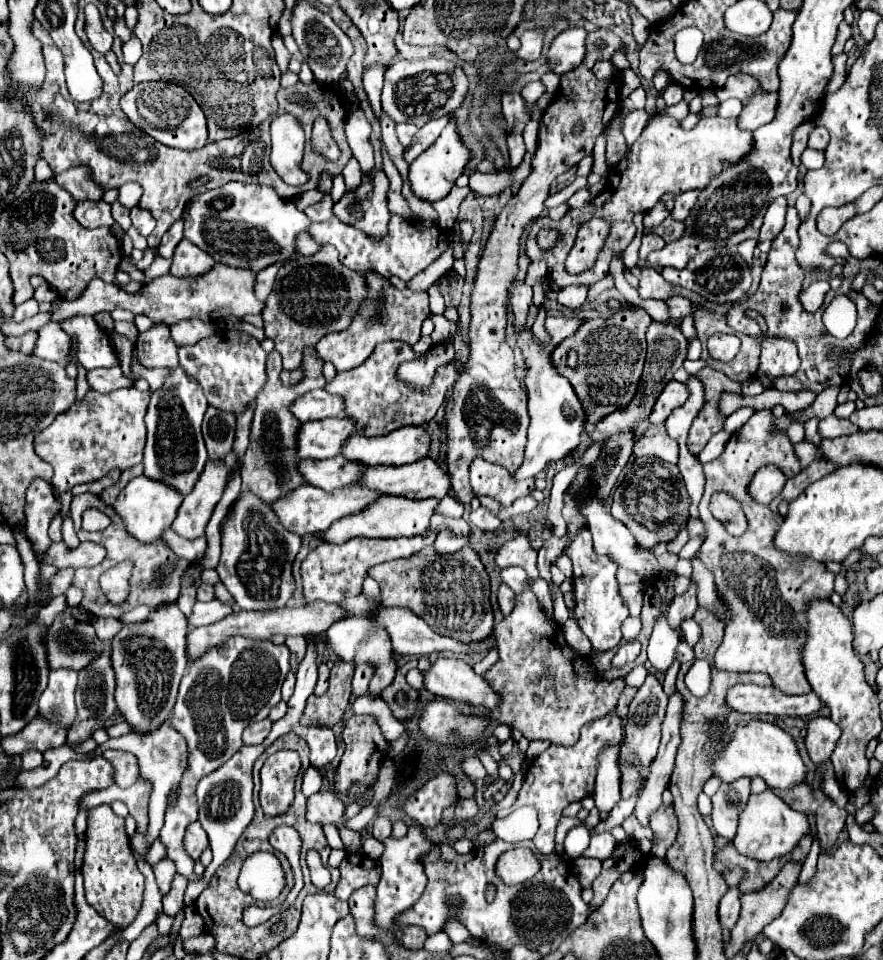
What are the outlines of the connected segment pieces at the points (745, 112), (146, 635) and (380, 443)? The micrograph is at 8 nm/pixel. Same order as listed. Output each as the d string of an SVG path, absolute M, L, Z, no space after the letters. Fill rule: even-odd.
M760 91L760 93L752 95L752 97L744 103L742 113L740 113L740 117L738 117L740 129L744 129L744 131L756 131L758 127L770 123L770 121L774 119L776 103L778 103L778 93Z
M174 603L152 609L152 621L124 625L112 639L112 667L116 673L116 703L136 733L156 731L168 721L178 685L186 671L186 615Z
M402 427L382 437L352 433L342 455L360 465L404 465L426 457L430 437L422 427Z

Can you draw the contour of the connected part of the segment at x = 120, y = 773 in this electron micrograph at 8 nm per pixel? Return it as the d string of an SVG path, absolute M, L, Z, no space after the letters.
M108 749L108 751L104 751L104 759L108 759L114 767L116 785L126 788L131 786L138 778L139 766L136 763L136 755L132 755L130 751Z

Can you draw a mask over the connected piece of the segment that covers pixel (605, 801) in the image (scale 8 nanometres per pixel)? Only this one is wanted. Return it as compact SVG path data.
M612 745L598 755L598 777L596 777L596 787L592 797L596 801L600 821L604 821L620 801L618 753L620 753L620 745Z

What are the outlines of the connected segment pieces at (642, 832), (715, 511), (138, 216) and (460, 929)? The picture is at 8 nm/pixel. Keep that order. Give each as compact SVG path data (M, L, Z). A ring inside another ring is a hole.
M631 814L623 821L622 828L632 839L636 839L636 841L640 841L640 839L650 839L652 843L656 841L656 835L652 833L652 829L650 829L650 827L642 827L642 825L634 819L634 814Z
M726 493L712 495L710 511L726 527L726 531L730 535L742 535L748 527L748 521L746 521L746 515L744 515L740 503Z
M134 207L134 209L130 211L130 217L132 217L134 229L136 229L142 237L148 237L148 235L152 233L156 221L154 221L154 217L152 217L148 211L144 211L144 209L140 209L140 207Z
M452 919L448 925L446 925L446 935L450 937L450 941L452 943L464 943L464 941L468 941L470 939L470 935L468 935L468 931L464 929L464 925L460 923L460 921L456 921L456 919Z

